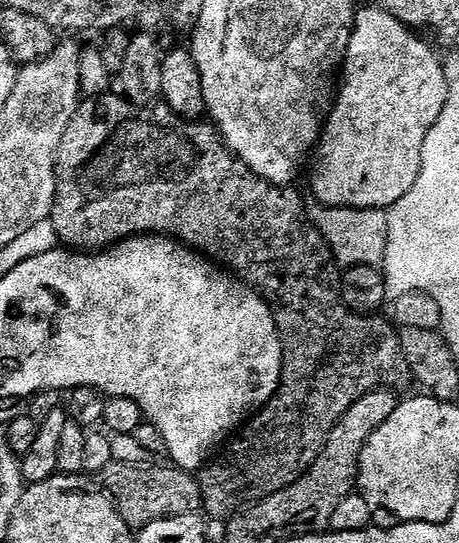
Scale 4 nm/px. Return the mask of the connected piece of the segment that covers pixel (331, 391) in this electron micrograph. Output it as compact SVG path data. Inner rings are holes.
M118 93L83 98L79 102L76 113L68 121L68 127L58 146L58 156L54 162L54 176L56 177L56 195L54 207L50 210L49 220L56 229L59 240L67 248L105 249L130 238L131 235L149 235L151 233L169 235L177 239L179 243L193 247L195 251L211 260L221 261L225 264L237 278L253 287L266 300L271 313L274 315L274 324L282 342L282 380L274 398L225 444L221 454L211 458L206 466L201 468L197 480L202 494L202 511L211 520L213 520L212 518L222 519L221 521L229 520L231 515L237 515L243 507L272 497L272 493L280 493L280 489L288 489L288 485L295 483L316 461L316 457L322 452L328 441L330 431L338 424L340 417L344 417L344 413L348 413L348 409L352 409L352 405L356 401L360 401L360 397L379 389L397 388L398 379L407 378L408 368L406 358L402 355L402 340L389 318L379 317L377 314L357 315L355 311L350 311L342 303L340 268L334 262L334 255L330 252L330 246L326 244L325 237L314 226L311 216L308 214L308 207L306 211L301 197L294 192L295 188L293 186L277 187L275 183L261 179L255 171L249 171L246 167L241 166L234 152L226 146L222 135L213 122L179 119L178 114L168 106L139 105L130 102L129 99Z

